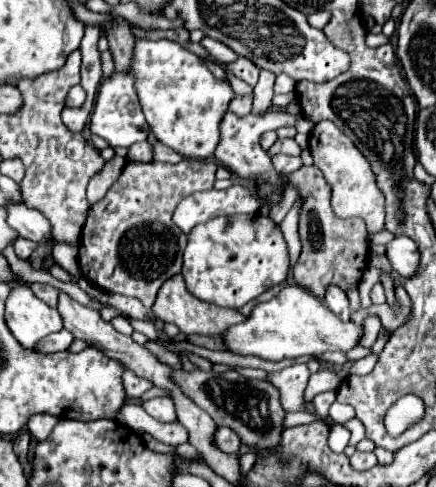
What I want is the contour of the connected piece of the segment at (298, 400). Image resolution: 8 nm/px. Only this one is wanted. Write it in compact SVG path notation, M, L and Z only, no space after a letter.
M294 364L288 366L280 372L270 372L268 382L278 388L282 408L286 412L306 412L306 400L304 400L304 390L310 378L310 370L306 364Z

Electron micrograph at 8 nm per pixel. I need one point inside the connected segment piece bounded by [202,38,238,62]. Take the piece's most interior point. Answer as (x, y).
(219, 51)

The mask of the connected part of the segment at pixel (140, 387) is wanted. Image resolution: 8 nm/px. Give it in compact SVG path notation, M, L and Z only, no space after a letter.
M124 370L122 374L122 384L124 384L124 392L128 394L128 398L140 398L148 388L152 388L150 380L138 378L134 372Z

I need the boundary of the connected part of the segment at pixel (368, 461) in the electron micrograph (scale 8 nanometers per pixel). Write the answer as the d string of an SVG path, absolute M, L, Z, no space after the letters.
M354 452L350 462L352 462L354 470L366 470L366 468L374 468L378 464L374 452Z

